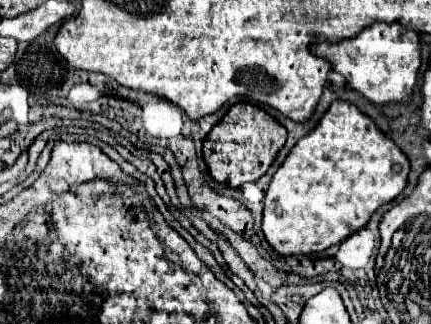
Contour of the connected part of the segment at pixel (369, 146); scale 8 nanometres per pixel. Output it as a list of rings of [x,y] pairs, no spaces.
[[[335,100],[319,124],[307,132],[293,146],[281,168],[273,174],[267,194],[265,208],[261,220],[261,232],[281,256],[295,254],[311,254],[327,250],[333,244],[343,242],[349,234],[363,228],[371,214],[391,202],[407,184],[409,160],[397,148],[393,140],[389,140],[363,112],[359,112],[353,104]]]

